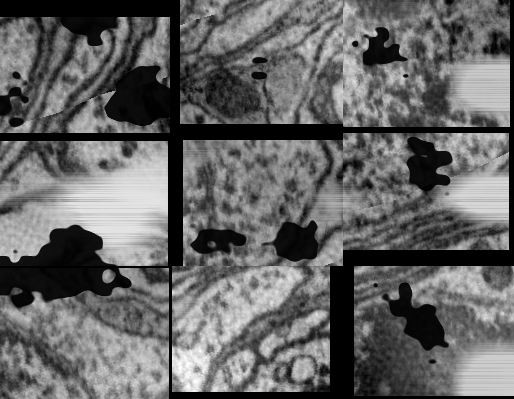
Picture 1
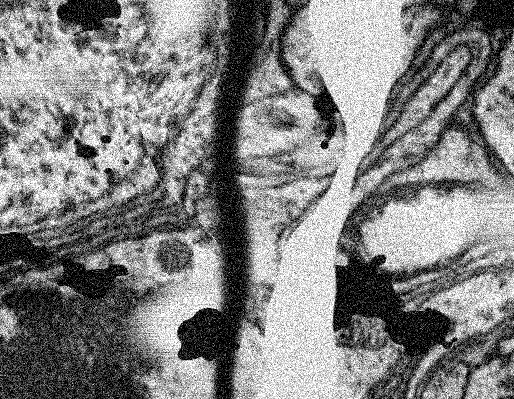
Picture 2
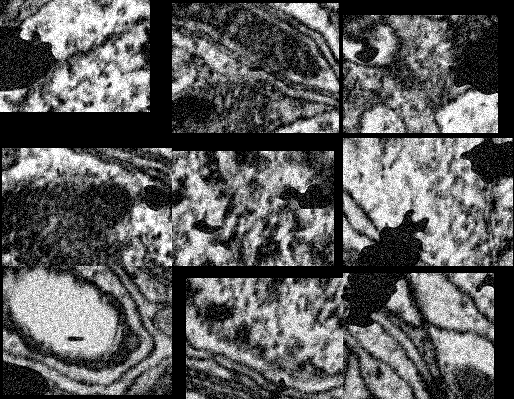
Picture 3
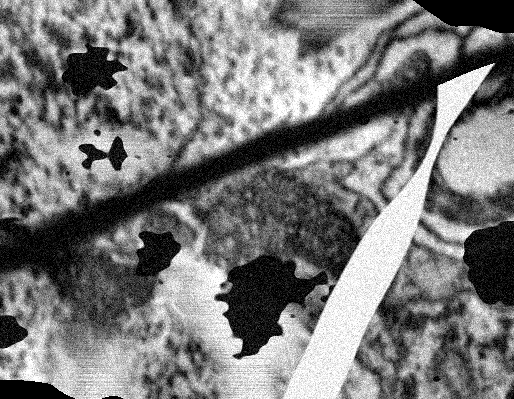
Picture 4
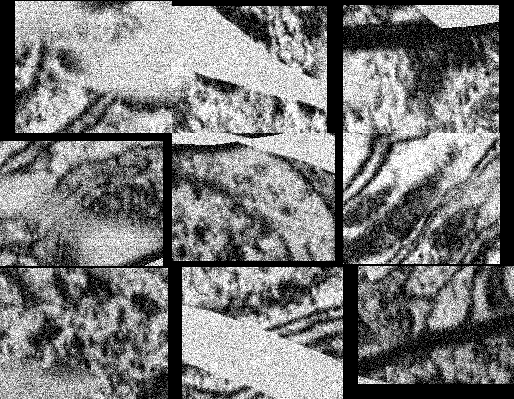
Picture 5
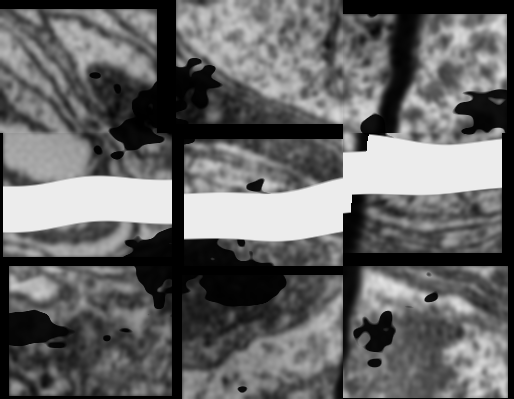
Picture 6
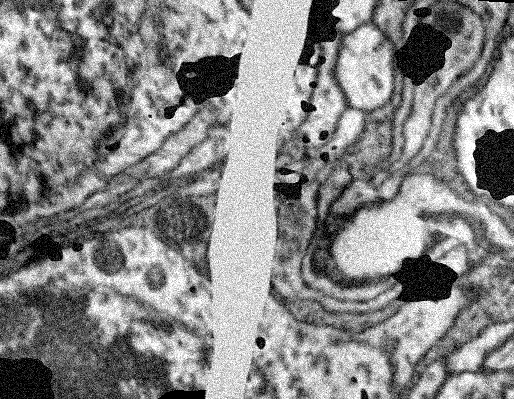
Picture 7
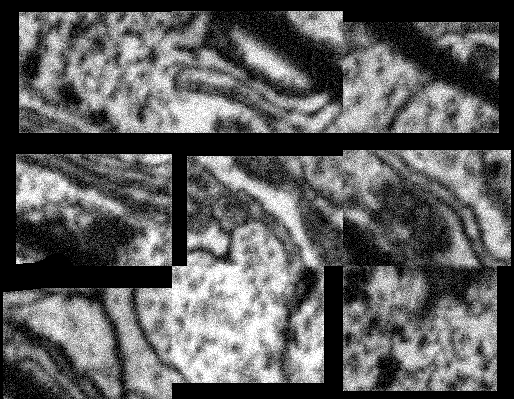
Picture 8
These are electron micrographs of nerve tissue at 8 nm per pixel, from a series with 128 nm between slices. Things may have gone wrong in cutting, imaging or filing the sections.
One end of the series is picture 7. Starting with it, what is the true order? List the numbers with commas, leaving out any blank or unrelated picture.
7, 1, 2, 8, 3, 6, 4, 5

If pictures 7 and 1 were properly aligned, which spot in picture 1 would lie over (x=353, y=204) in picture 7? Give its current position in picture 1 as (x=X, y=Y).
(x=329, y=67)

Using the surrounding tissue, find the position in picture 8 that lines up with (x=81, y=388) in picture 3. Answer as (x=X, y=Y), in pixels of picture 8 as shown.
(x=270, y=104)

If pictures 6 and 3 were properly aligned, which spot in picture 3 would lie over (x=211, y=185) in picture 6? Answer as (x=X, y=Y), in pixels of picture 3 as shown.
(x=190, y=65)

